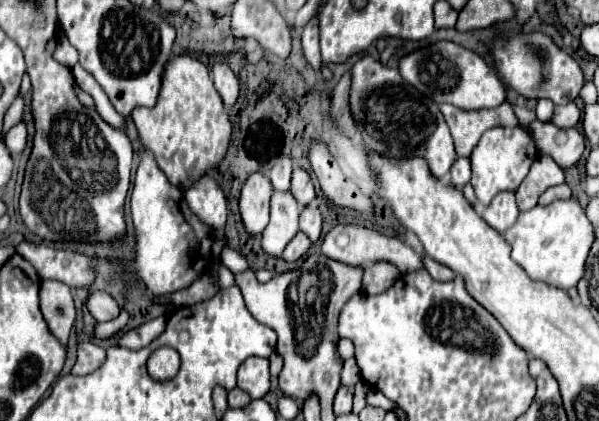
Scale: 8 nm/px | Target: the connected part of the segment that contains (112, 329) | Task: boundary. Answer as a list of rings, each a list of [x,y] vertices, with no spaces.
[[[122,309],[116,320],[98,323],[95,328],[96,338],[98,338],[98,340],[108,340],[108,338],[112,338],[114,334],[118,334],[118,332],[126,326],[128,319],[128,312],[125,309]]]

